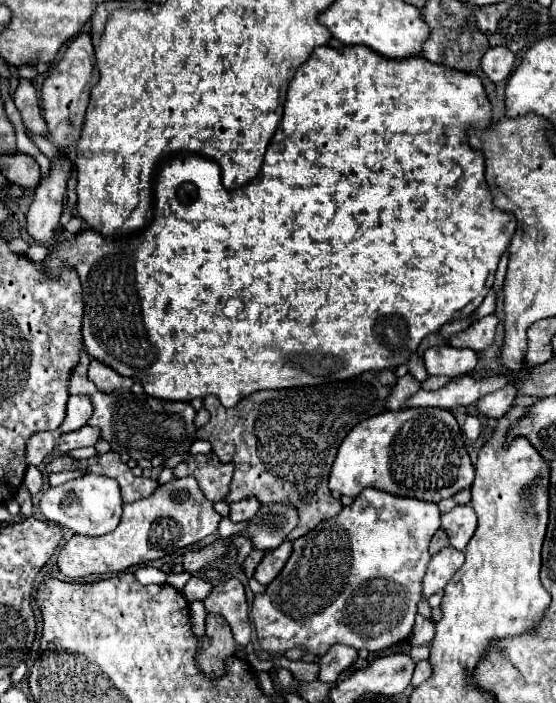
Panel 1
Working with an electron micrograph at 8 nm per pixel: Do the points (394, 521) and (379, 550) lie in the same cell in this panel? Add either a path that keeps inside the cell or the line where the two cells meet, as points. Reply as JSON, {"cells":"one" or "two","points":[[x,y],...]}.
{"cells":"one","points":[[378,549]]}

